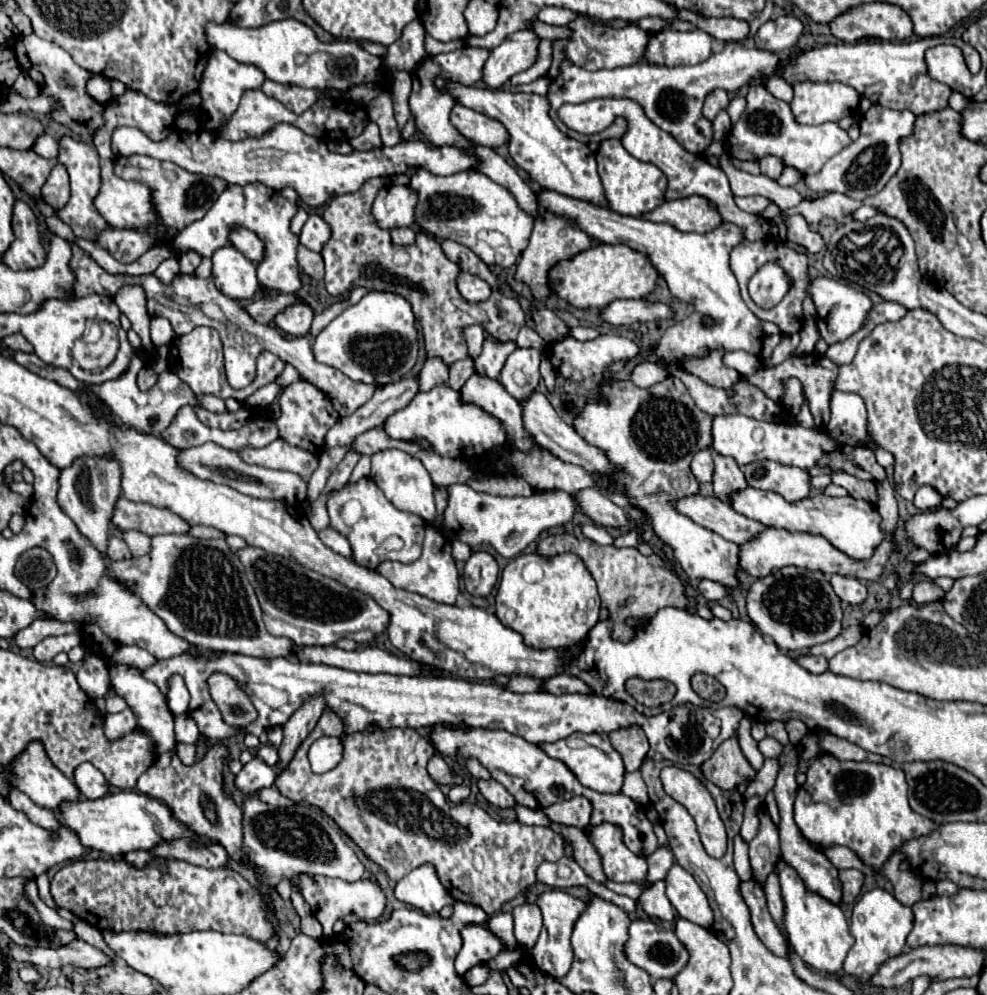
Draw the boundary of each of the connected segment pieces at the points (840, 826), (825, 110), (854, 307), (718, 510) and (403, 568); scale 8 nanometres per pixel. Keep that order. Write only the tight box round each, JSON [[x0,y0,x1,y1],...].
[[794,754,938,872],[790,82,860,124],[808,276,872,344],[672,494,766,544],[378,526,460,604]]

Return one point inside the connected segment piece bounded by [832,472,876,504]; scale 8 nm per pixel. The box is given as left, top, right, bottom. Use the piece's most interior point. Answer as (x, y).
(864, 489)

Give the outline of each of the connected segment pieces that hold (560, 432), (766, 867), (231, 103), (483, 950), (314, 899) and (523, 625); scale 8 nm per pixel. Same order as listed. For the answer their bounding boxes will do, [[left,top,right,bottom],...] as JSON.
[[522,392,612,476],[750,806,780,884],[198,50,266,132],[456,926,504,978],[290,874,386,938],[496,554,600,648]]

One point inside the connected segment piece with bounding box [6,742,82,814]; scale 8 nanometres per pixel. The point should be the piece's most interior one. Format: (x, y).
(32, 772)

